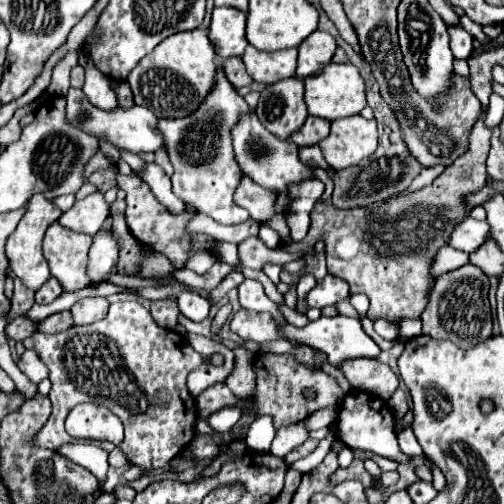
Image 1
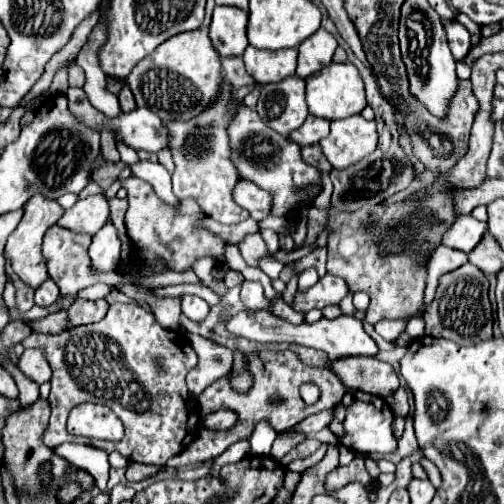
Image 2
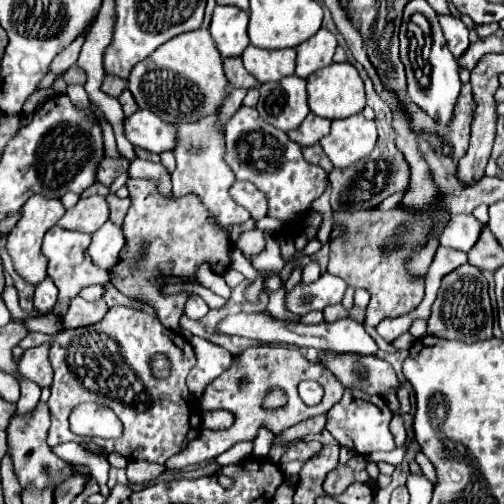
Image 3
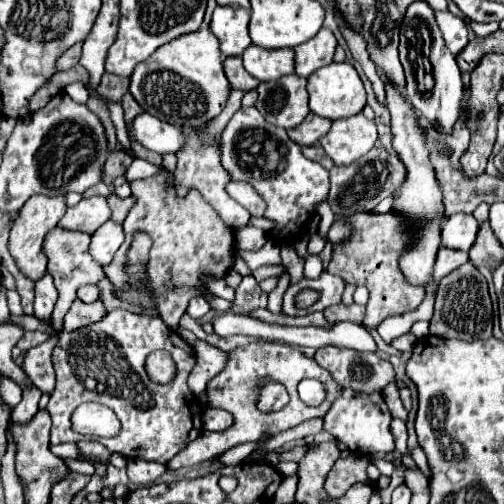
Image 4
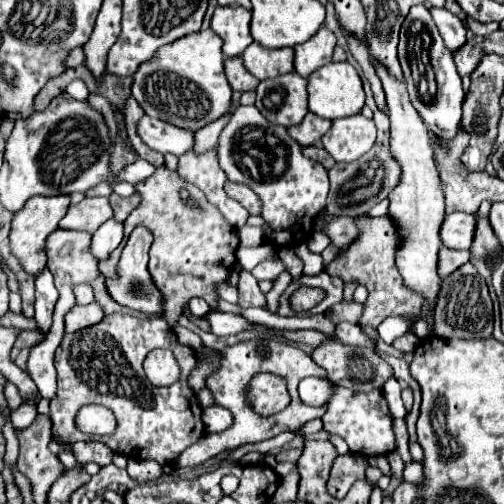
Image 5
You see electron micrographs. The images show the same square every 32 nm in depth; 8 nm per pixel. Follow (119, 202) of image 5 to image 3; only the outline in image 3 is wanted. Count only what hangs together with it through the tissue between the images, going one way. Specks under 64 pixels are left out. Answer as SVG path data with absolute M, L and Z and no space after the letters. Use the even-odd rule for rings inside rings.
M110 194L110 196L106 196L106 200L108 200L108 206L110 206L110 220L112 220L114 224L122 226L124 216L126 216L126 212L128 212L128 208L130 208L130 198L120 200L116 194Z

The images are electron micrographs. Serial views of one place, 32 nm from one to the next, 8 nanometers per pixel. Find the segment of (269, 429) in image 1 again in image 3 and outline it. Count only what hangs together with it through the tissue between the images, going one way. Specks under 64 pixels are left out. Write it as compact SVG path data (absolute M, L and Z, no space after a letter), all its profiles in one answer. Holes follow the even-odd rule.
M260 430L258 436L252 440L252 442L254 442L254 452L252 452L252 456L256 456L256 458L266 458L268 452L270 452L272 440L274 440L274 434L270 434L270 432L266 432L266 430Z

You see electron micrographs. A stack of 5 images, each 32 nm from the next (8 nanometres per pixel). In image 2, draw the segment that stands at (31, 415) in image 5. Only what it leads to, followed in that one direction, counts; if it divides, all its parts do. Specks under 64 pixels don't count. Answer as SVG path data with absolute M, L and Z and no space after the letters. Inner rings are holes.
M12 364L12 368L10 368L8 372L12 374L12 378L14 378L16 384L18 384L18 390L20 390L20 408L26 408L26 406L30 406L36 398L40 398L38 386L36 386L32 380L28 380L28 378L16 368L16 364Z

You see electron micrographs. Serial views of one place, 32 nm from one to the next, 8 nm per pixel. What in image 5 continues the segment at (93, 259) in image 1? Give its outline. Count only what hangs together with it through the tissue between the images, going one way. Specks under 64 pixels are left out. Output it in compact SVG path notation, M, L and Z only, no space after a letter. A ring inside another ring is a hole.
M106 220L106 224L94 232L92 236L92 254L96 256L96 260L106 260L110 256L110 252L122 242L122 230L124 224L120 220Z

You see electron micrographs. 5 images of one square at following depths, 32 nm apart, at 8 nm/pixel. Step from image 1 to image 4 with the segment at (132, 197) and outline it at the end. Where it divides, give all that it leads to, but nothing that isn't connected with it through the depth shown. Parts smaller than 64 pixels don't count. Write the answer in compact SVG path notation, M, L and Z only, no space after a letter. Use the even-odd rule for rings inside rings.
M162 170L146 180L136 180L130 186L132 186L132 196L136 196L138 202L124 220L123 244L114 254L112 264L102 266L102 270L115 287L122 288L129 278L124 262L130 248L130 240L136 230L148 232L152 236L150 260L146 266L148 286L156 294L158 314L169 328L176 330L190 296L206 296L208 288L204 284L204 278L212 276L214 280L220 280L232 268L236 236L232 228L222 222L218 212L204 202L198 190L192 188L186 198L180 198L176 194L174 174L168 170ZM192 286L200 286L200 288L192 290Z

